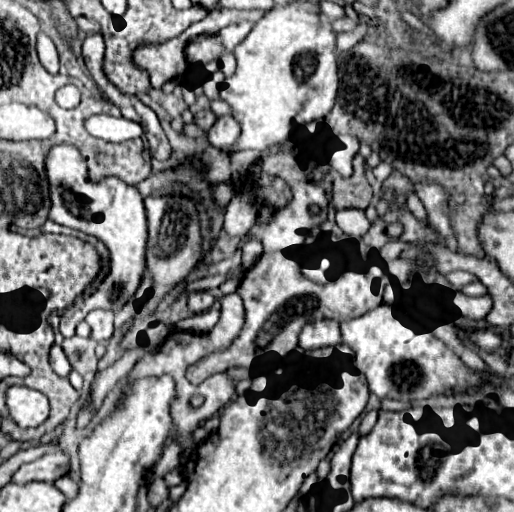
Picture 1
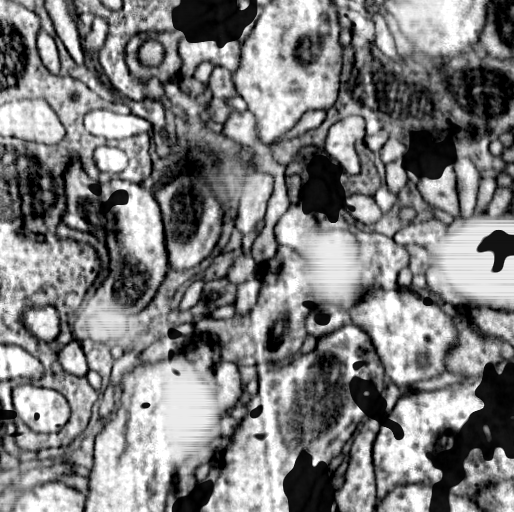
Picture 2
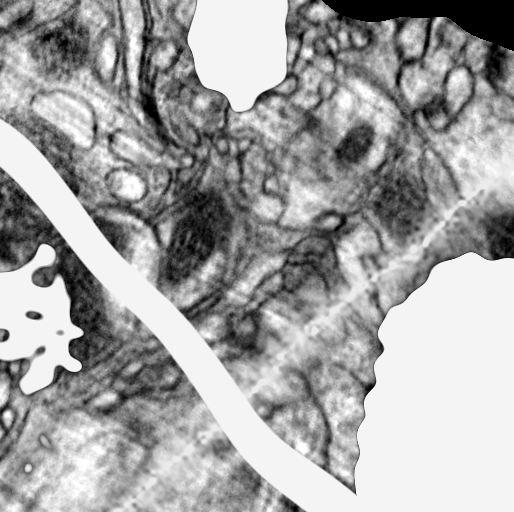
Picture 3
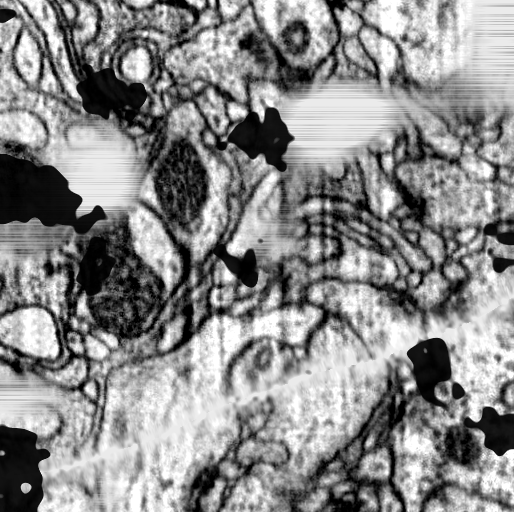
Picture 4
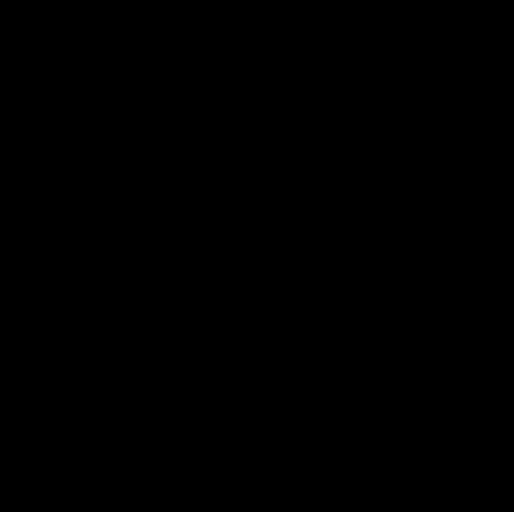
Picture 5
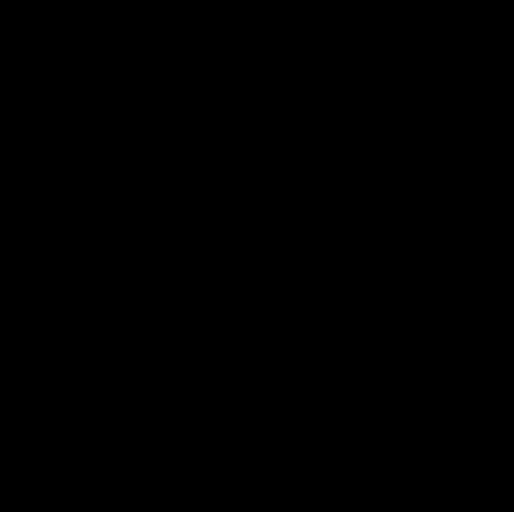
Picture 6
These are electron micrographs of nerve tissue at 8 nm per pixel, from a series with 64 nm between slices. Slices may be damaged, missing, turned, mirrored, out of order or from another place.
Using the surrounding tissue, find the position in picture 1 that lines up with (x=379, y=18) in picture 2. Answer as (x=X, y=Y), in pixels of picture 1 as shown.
(x=379, y=33)

